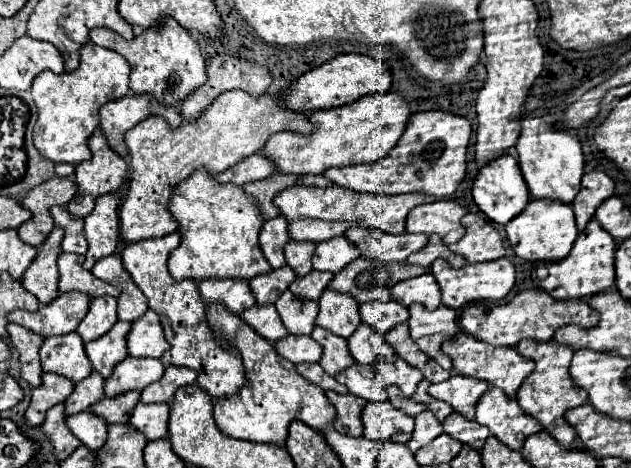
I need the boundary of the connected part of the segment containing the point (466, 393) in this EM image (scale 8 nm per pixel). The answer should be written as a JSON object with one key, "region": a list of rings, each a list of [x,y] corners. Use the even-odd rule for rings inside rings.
{"region":[[[450,375],[450,379],[442,383],[434,383],[428,387],[428,393],[440,401],[446,401],[464,415],[466,419],[474,419],[476,403],[486,393],[488,383],[474,379],[474,377],[462,377],[462,375]]]}

